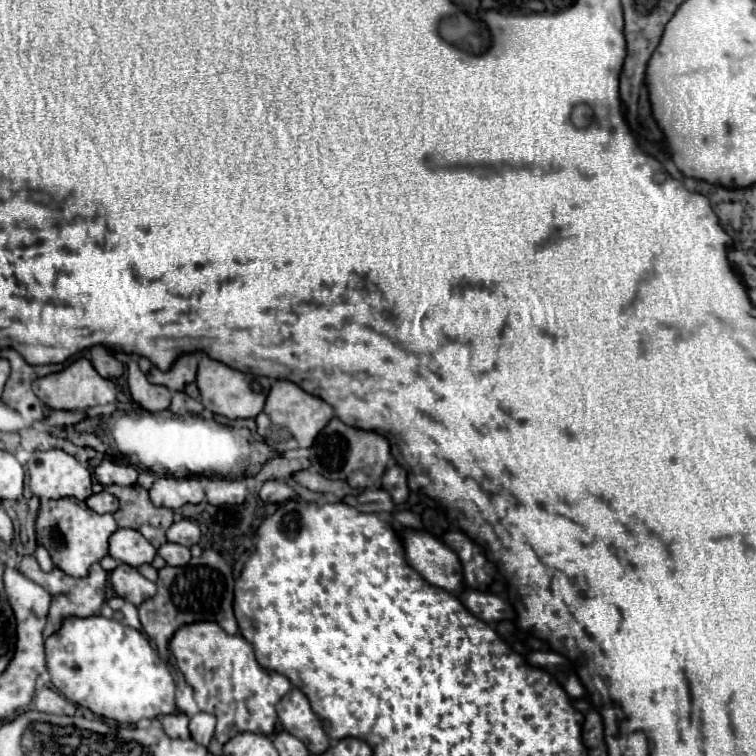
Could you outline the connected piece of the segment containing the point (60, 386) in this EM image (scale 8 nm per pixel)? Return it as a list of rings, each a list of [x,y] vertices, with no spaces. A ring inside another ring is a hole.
[[[86,358],[72,362],[66,370],[58,374],[48,374],[34,380],[34,394],[52,410],[86,410],[98,404],[116,402],[116,386],[112,380],[102,378]]]

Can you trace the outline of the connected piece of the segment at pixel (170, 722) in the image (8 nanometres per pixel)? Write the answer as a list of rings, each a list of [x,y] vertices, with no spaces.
[[[178,714],[178,716],[164,716],[162,718],[162,726],[164,732],[170,738],[188,738],[188,716],[186,714]]]

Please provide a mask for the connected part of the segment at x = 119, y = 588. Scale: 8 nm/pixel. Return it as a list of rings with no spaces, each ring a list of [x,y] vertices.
[[[120,564],[112,572],[110,580],[112,580],[116,594],[134,606],[140,606],[142,602],[146,602],[148,598],[156,594],[156,584],[146,580],[136,568],[128,564]]]

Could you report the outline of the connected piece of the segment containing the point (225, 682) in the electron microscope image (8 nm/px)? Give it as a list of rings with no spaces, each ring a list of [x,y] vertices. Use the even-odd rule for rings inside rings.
[[[196,622],[182,626],[174,638],[170,640],[170,650],[176,656],[178,668],[182,670],[186,682],[194,688],[194,698],[198,702],[198,708],[204,712],[210,712],[216,716],[216,740],[220,744],[226,744],[230,738],[234,738],[240,732],[254,732],[254,734],[272,734],[274,726],[278,722],[276,714],[276,702],[290,692],[290,680],[284,674],[270,672],[262,668],[256,658],[250,642],[236,634],[226,634],[216,622]]]

